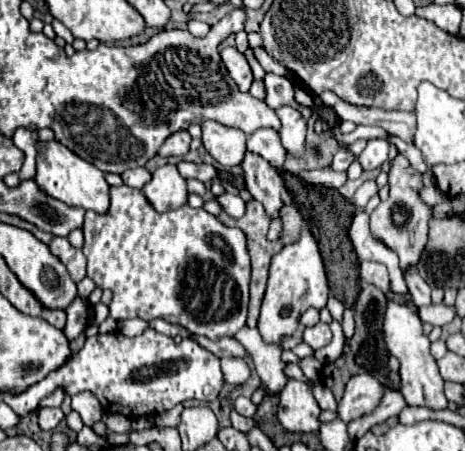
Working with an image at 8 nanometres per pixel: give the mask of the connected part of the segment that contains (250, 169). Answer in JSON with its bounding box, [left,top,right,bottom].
[241,152,285,240]

